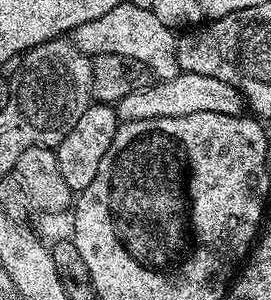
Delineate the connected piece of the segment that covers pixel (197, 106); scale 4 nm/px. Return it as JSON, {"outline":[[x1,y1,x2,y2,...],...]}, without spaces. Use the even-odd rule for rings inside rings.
{"outline":[[182,72,174,76,174,80,156,80,151,86,130,92,130,96,122,96,122,100,115,103,114,109,117,119,126,123,166,116,191,116,193,112,222,112,224,116,238,116,245,113,246,103,238,88,234,88,234,84,226,84,226,80]]}

